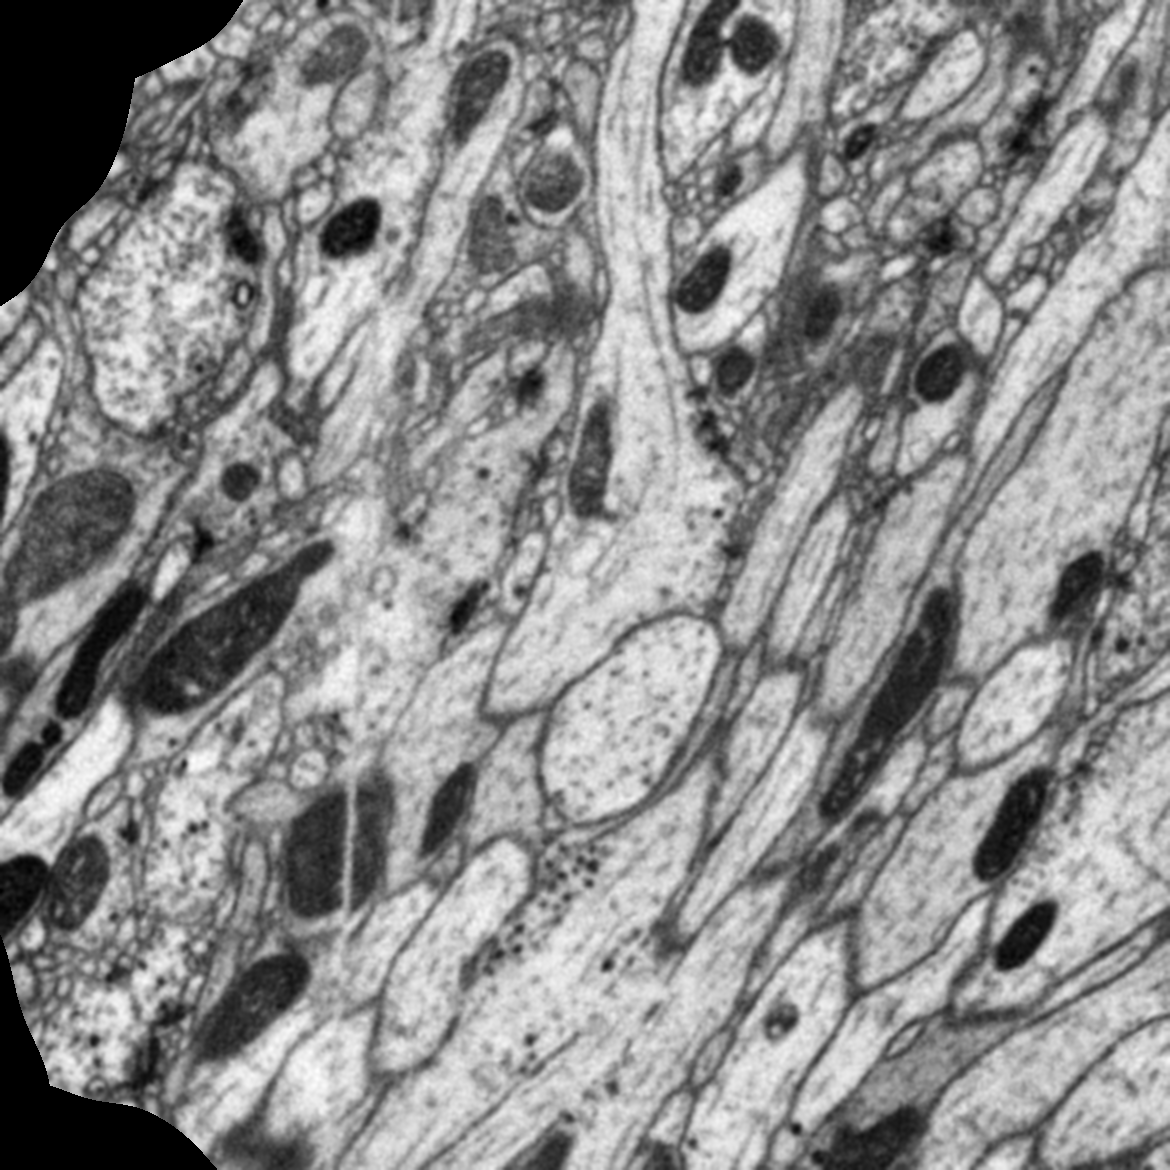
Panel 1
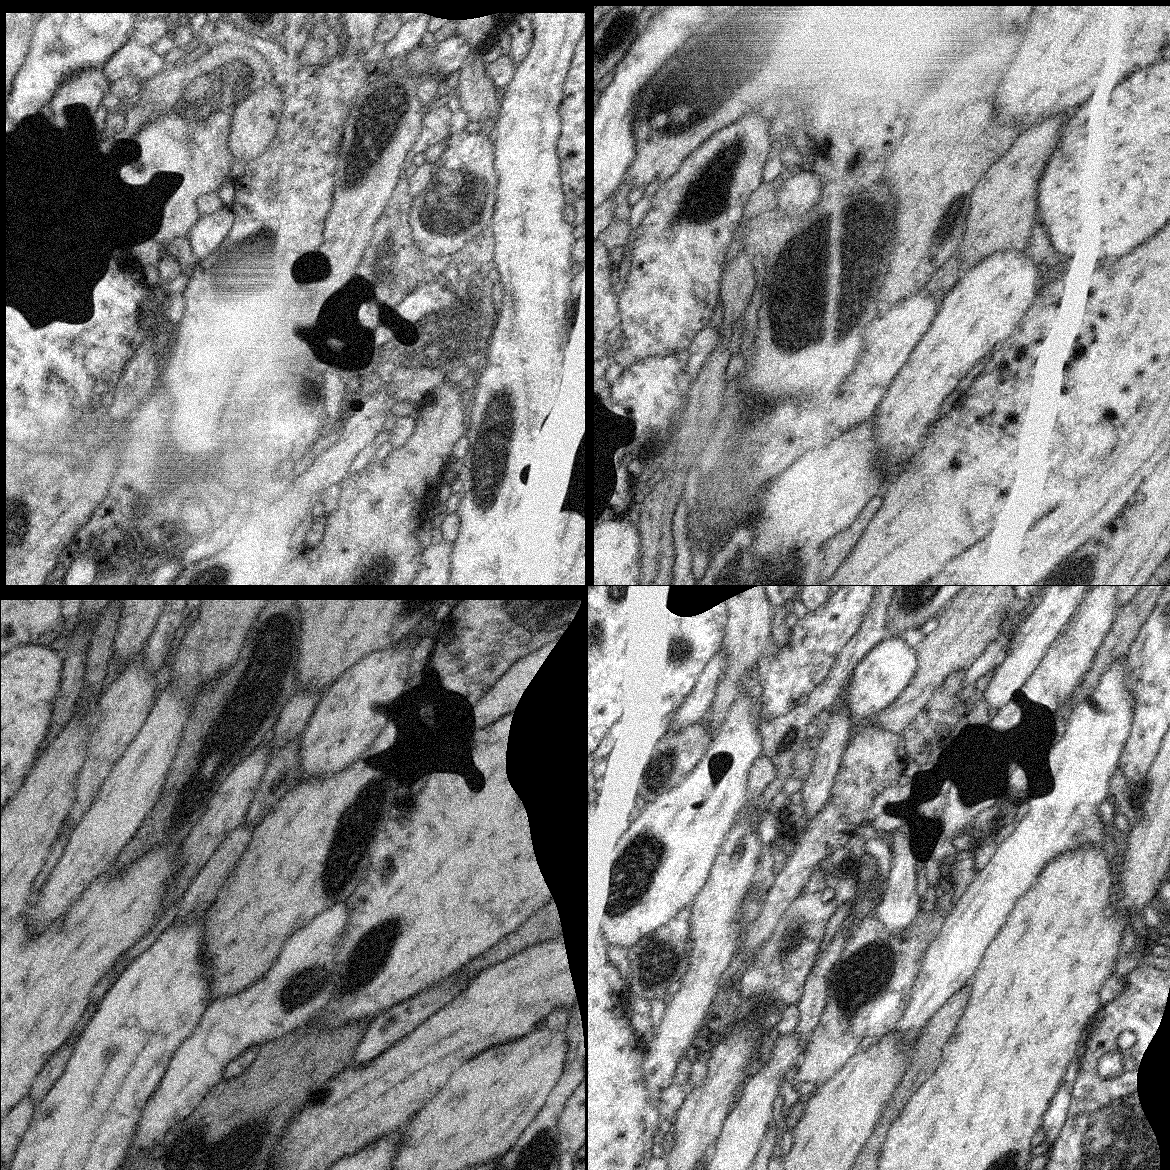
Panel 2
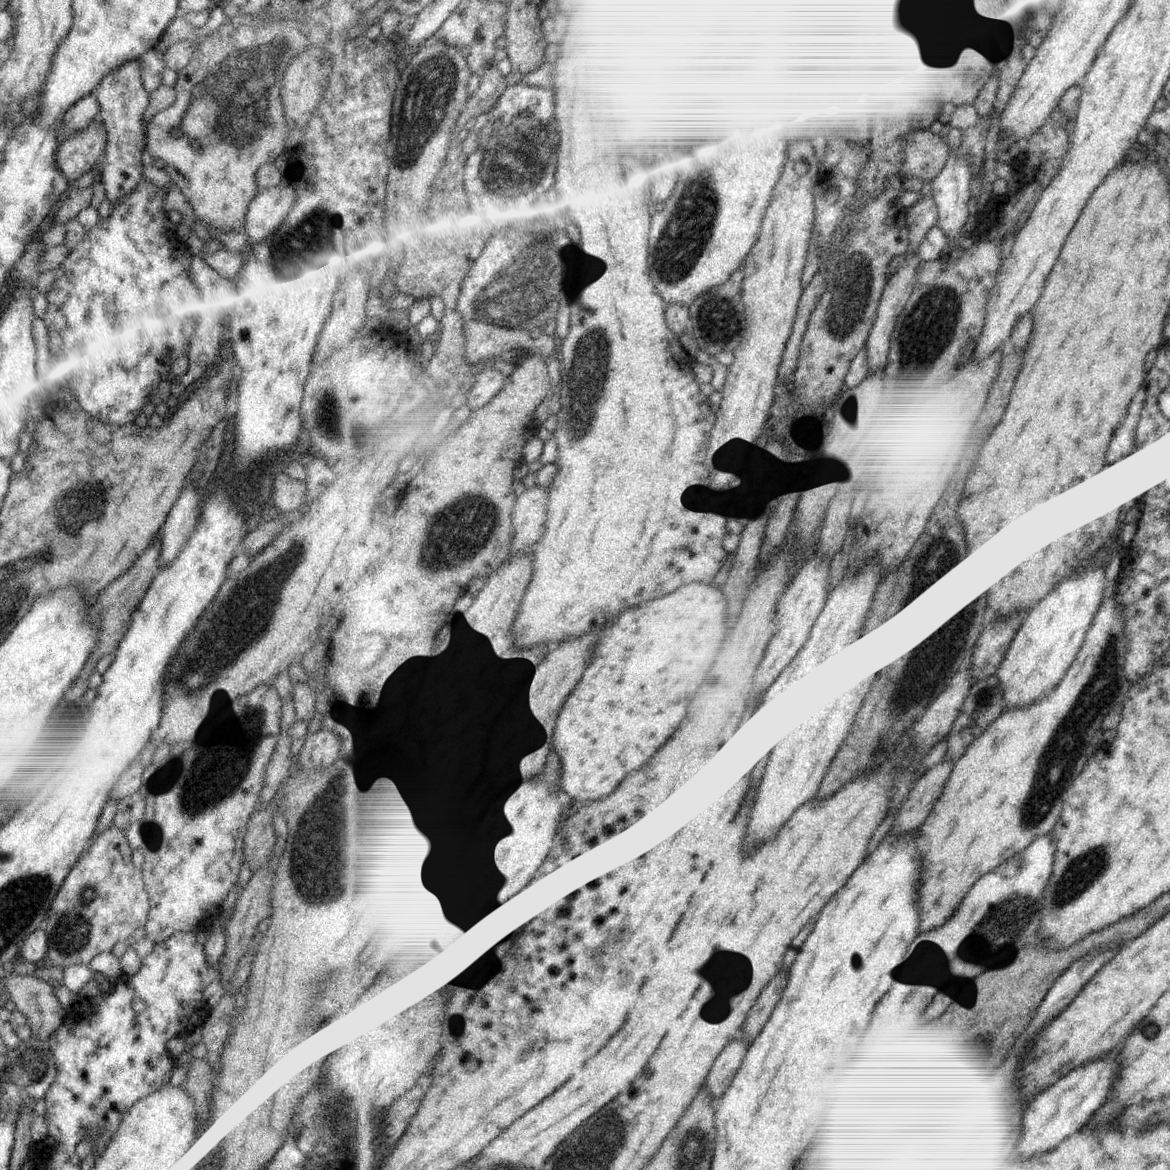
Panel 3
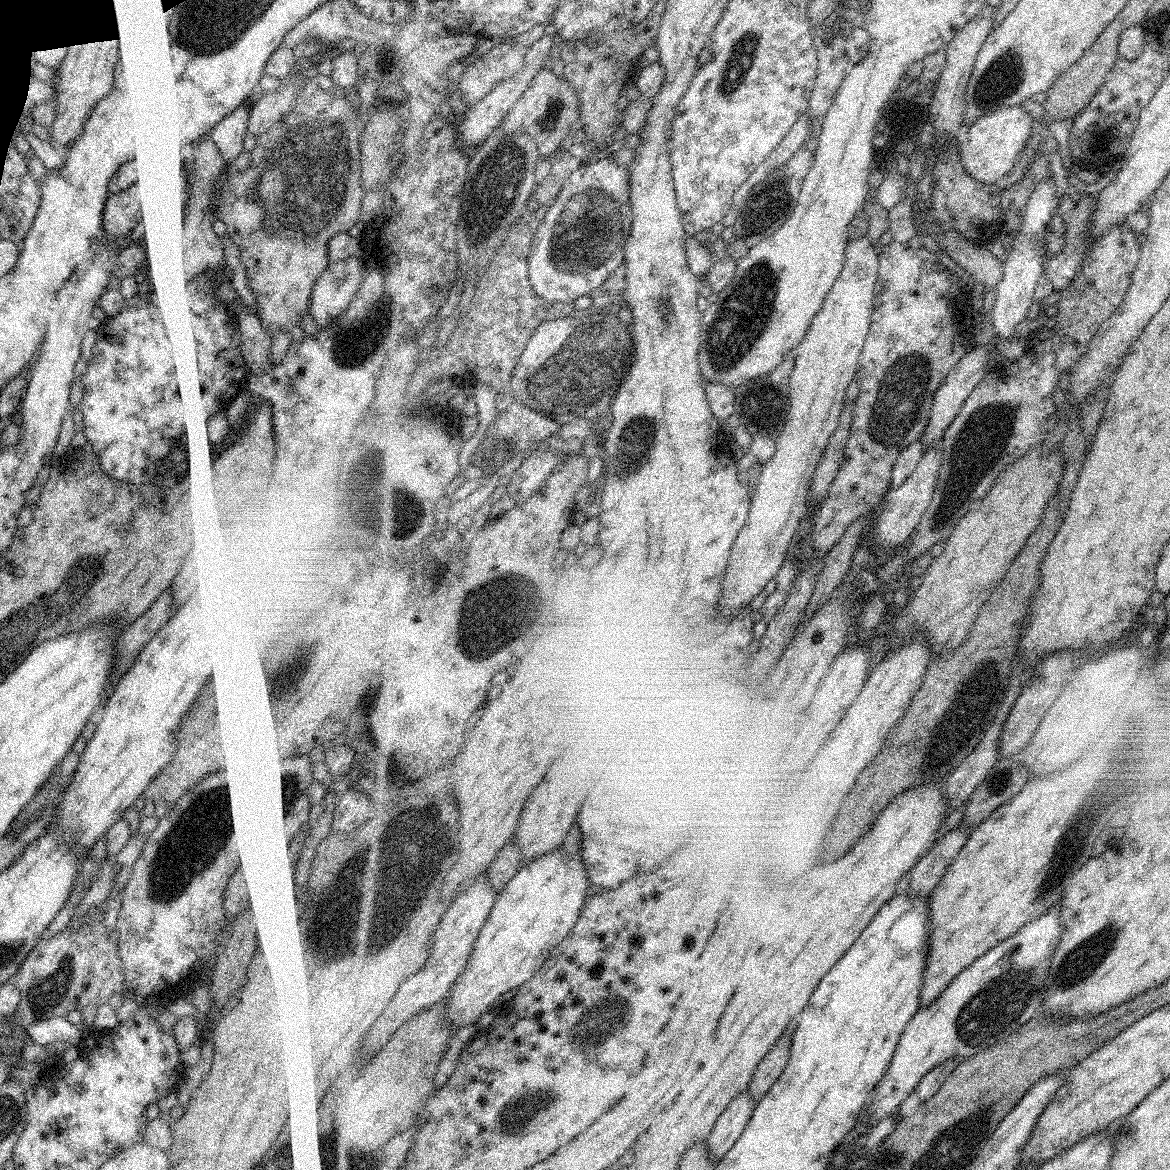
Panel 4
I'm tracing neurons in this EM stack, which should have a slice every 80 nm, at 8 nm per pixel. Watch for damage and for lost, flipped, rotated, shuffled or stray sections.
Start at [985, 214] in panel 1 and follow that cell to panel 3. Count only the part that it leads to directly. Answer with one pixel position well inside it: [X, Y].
[926, 154]

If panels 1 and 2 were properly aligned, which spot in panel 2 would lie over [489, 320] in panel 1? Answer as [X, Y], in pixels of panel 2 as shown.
[381, 343]

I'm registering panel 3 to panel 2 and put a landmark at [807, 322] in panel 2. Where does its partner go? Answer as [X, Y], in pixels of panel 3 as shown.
[328, 885]

